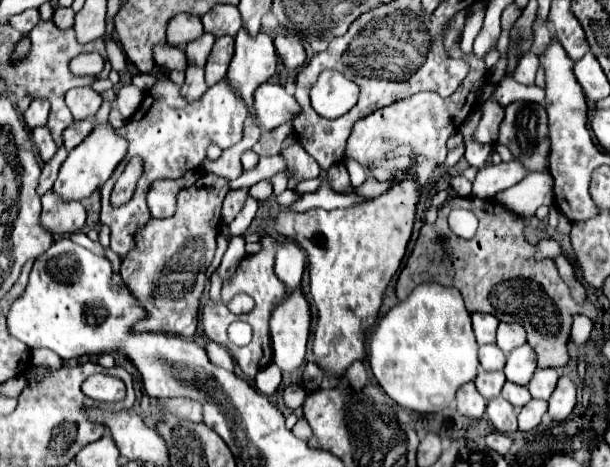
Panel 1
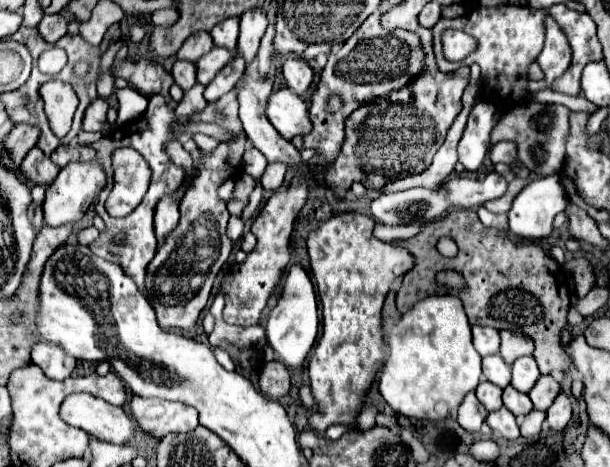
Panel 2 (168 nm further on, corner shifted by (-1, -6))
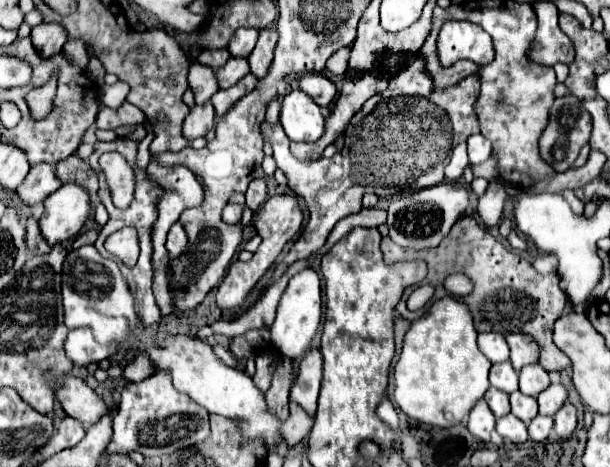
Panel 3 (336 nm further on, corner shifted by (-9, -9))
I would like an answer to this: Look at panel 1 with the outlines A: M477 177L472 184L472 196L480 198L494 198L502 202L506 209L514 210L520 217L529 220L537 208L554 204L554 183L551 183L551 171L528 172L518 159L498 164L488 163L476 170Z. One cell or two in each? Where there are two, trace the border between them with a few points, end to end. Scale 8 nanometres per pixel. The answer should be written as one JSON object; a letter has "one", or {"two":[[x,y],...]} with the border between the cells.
{"A":{"two":[[528,173],[516,183],[497,192],[494,197]]}}

